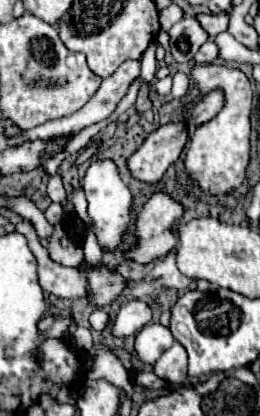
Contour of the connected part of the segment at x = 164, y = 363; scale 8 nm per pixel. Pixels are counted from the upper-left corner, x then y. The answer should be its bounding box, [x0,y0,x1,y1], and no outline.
[154,343,200,391]

